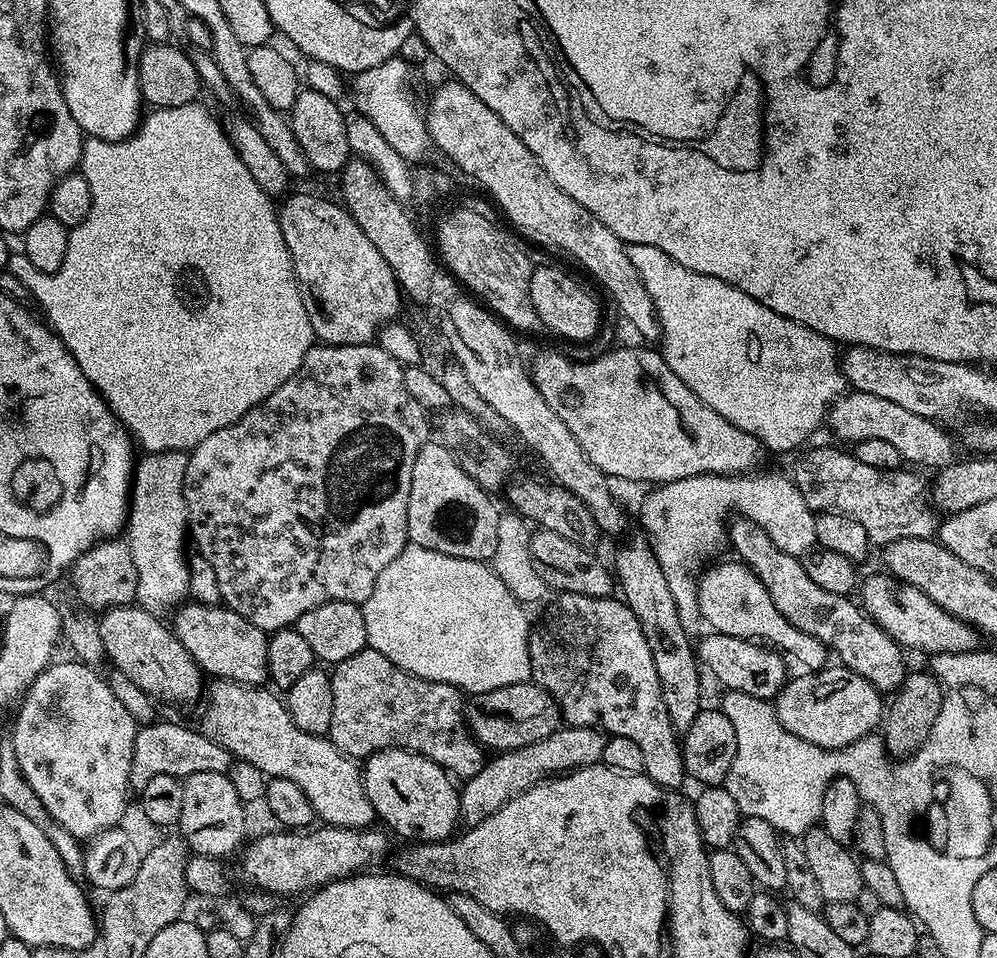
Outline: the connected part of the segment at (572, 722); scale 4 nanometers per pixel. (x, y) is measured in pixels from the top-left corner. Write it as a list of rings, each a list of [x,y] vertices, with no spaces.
[[[562,592],[557,600],[540,616],[540,621],[531,625],[528,633],[530,650],[531,683],[545,688],[560,707],[560,719],[574,728],[595,727],[608,736],[630,738],[642,750],[643,775],[649,776],[659,788],[683,789],[686,784],[684,749],[681,737],[666,714],[666,702],[662,702],[662,686],[658,686],[658,670],[654,670],[654,654],[646,646],[646,634],[638,626],[638,618],[620,598],[587,596]]]

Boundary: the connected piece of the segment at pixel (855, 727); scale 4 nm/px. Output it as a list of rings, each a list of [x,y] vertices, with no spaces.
[[[829,666],[819,668],[816,672],[801,671],[800,676],[796,676],[787,681],[780,693],[776,695],[774,707],[776,710],[776,720],[790,734],[810,742],[814,746],[823,748],[845,748],[847,744],[858,742],[866,735],[875,733],[882,717],[886,712],[885,701],[882,699],[882,693],[862,674],[854,674],[849,668],[843,666]]]

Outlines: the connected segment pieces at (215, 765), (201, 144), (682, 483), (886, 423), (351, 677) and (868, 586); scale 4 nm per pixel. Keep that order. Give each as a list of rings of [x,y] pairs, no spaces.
[[[153,722],[139,729],[134,738],[134,758],[130,784],[139,790],[157,774],[170,774],[181,778],[190,774],[225,774],[234,763],[234,757],[216,740],[206,738],[202,730],[196,732],[184,724]]]
[[[203,103],[174,106],[173,108],[157,108],[149,111],[141,119],[139,128],[132,135],[118,142],[106,142],[102,138],[87,137],[82,146],[82,158],[78,169],[81,176],[90,182],[90,214],[86,214],[86,222],[71,229],[68,234],[66,258],[56,272],[38,270],[22,254],[12,254],[8,258],[7,271],[40,303],[45,312],[47,323],[53,332],[60,337],[64,347],[78,362],[82,374],[90,378],[93,388],[103,396],[104,401],[123,424],[128,435],[137,445],[152,452],[135,461],[132,482],[130,485],[130,503],[126,521],[126,539],[130,546],[130,558],[134,562],[134,570],[138,570],[138,590],[135,603],[148,612],[164,614],[164,611],[175,609],[185,603],[188,596],[188,556],[184,552],[184,540],[189,539],[188,511],[184,497],[184,479],[188,465],[188,451],[198,446],[202,438],[214,434],[214,430],[222,430],[222,426],[230,426],[238,422],[254,406],[258,406],[286,378],[290,378],[302,366],[306,354],[314,347],[314,337],[310,318],[306,314],[304,299],[300,296],[300,286],[292,269],[290,250],[286,250],[286,242],[282,238],[282,226],[277,205],[273,197],[267,196],[254,182],[254,174],[242,166],[242,158],[234,150],[224,133],[223,123],[216,120],[202,106]]]
[[[776,472],[741,473],[738,476],[696,475],[686,479],[678,479],[653,487],[651,492],[640,504],[640,522],[648,532],[655,557],[662,567],[662,574],[666,577],[666,584],[670,587],[670,594],[678,611],[679,625],[684,633],[689,636],[701,635],[706,628],[698,606],[697,586],[698,577],[705,567],[704,562],[716,553],[726,542],[726,524],[722,520],[729,510],[734,514],[747,517],[753,521],[774,542],[783,553],[791,556],[803,557],[816,544],[814,534],[815,513],[806,505],[806,500],[798,490],[791,477],[780,475]]]
[[[849,391],[840,399],[833,402],[826,417],[826,428],[845,445],[854,446],[858,442],[864,442],[866,438],[883,438],[898,449],[901,461],[912,464],[921,464],[924,468],[939,470],[947,467],[957,459],[956,444],[952,436],[947,432],[943,423],[922,418],[922,414],[913,414],[911,410],[905,410],[890,402],[890,398],[878,398],[874,394]]]
[[[367,646],[335,665],[330,675],[334,715],[327,737],[345,756],[367,758],[387,748],[404,748],[430,758],[461,781],[482,770],[486,752],[468,731],[466,700],[460,689],[418,678]]]
[[[891,574],[884,576],[863,577],[858,588],[858,600],[867,616],[873,620],[883,632],[887,632],[891,640],[895,640],[901,648],[916,652],[975,652],[981,647],[981,633],[971,624],[954,618],[942,606],[930,602],[922,590],[897,580]]]

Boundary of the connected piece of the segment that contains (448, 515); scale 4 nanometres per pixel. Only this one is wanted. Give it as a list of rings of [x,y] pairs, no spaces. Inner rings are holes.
[[[439,442],[424,444],[418,458],[414,458],[414,474],[410,474],[409,541],[454,558],[491,561],[494,550],[498,550],[498,522],[502,515],[492,499],[466,474],[455,452]]]

